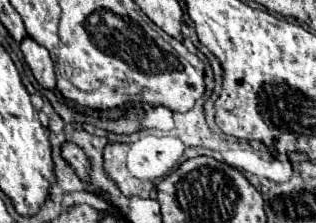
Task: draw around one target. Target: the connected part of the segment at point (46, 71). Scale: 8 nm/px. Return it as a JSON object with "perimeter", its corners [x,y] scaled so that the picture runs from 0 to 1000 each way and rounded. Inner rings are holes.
{"perimeter":[[[85,166],[66,193],[66,229],[73,229],[73,256],[79,256],[104,345],[117,354],[117,372],[130,390],[168,408],[174,399],[174,291],[168,291],[149,220],[136,220],[130,202],[111,202],[111,184],[98,184],[98,166]]]}

